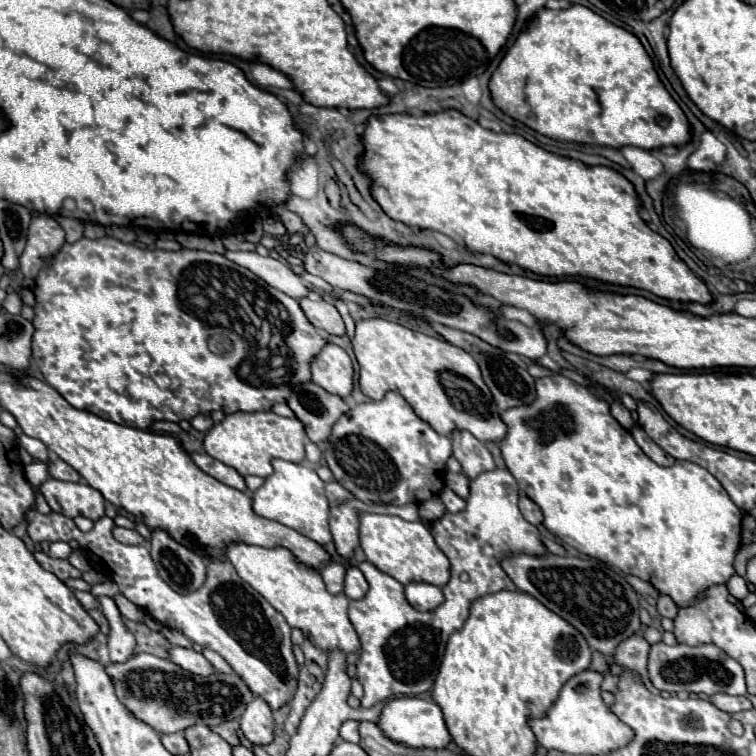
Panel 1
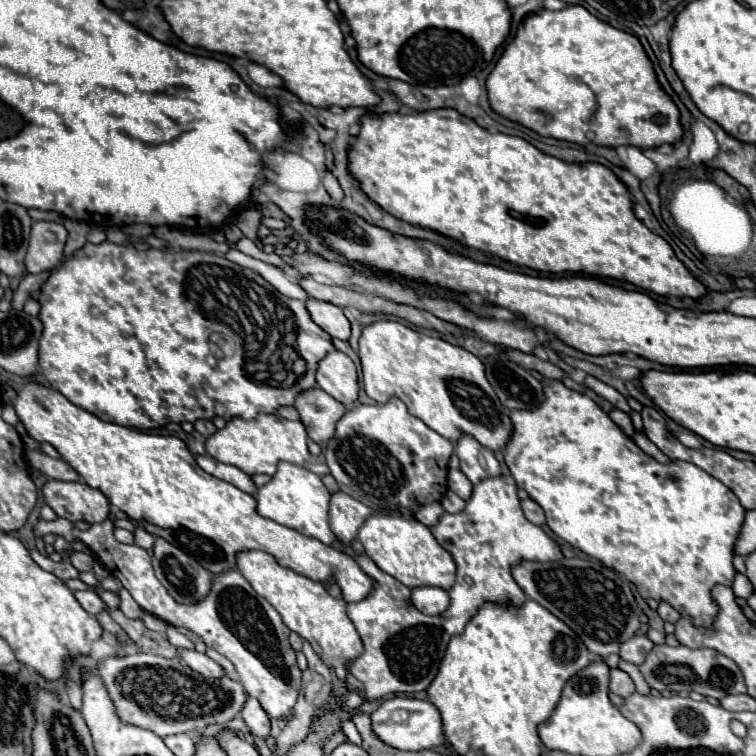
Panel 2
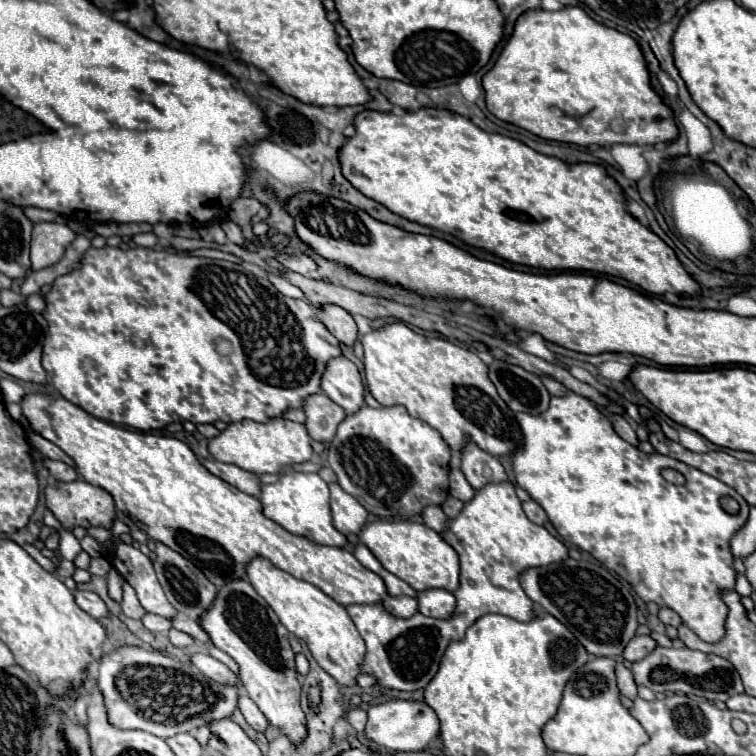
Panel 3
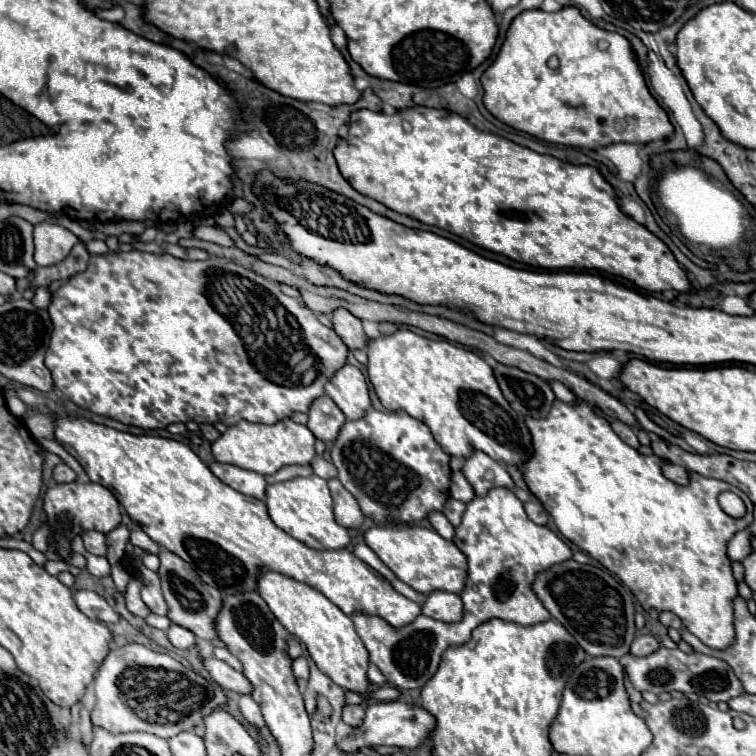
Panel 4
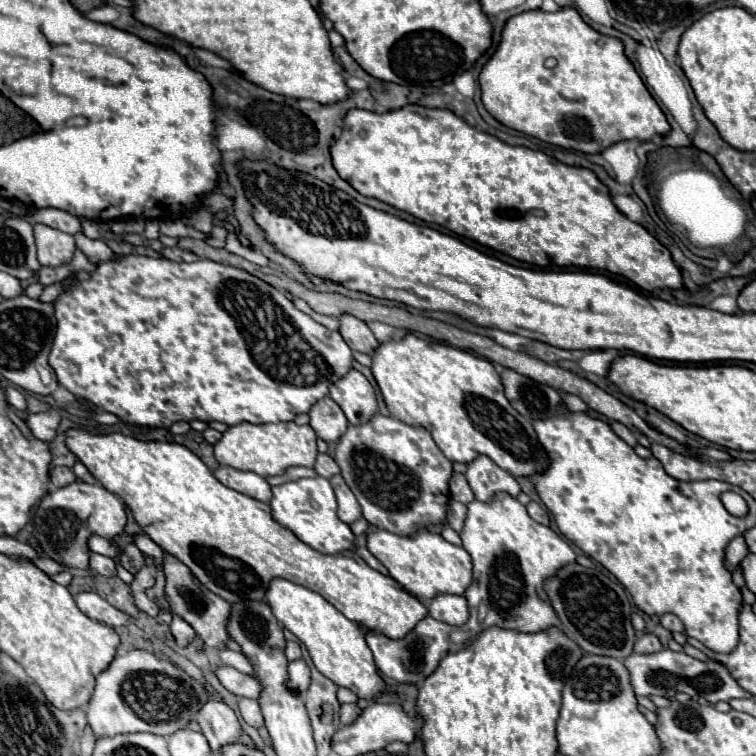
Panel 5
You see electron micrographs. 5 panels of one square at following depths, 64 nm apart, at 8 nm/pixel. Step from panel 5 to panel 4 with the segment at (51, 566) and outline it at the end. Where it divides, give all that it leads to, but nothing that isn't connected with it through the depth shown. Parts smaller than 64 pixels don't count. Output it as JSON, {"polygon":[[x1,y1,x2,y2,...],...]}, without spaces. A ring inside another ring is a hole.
{"polygon":[[48,560,45,564,45,569,49,574,52,574,54,576,60,574,61,572,71,572,74,576,77,576,81,573,81,569,78,569,72,565,69,565,68,563,62,561,62,560]]}

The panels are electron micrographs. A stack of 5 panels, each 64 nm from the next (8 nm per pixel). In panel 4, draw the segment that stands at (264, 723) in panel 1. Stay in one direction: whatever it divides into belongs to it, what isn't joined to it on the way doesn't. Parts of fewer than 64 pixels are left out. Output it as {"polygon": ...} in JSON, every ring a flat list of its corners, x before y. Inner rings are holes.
{"polygon":[[242,694,240,696,240,712,244,714,244,718,254,726,254,728,264,728,264,718,262,718,262,712,258,708,258,704,248,696,248,694]]}

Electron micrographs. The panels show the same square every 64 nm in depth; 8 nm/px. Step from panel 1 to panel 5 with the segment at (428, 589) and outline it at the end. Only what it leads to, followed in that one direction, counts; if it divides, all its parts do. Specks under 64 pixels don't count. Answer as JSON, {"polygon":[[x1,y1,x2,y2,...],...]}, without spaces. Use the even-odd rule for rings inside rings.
{"polygon":[[438,594,428,606,428,616,450,626,460,626,464,624,464,620,468,620,466,598,454,594]]}

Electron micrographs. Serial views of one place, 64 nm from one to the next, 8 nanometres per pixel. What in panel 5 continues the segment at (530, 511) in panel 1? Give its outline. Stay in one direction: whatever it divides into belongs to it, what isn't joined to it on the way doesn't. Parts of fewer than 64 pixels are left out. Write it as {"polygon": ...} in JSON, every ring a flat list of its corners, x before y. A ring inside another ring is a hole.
{"polygon":[[530,502,528,506,526,506,526,510,528,510,528,514,530,514,530,518,532,520,536,520,538,524,544,524,544,526,548,526,548,522,550,522,550,518,548,518,548,512,538,504,538,502]]}

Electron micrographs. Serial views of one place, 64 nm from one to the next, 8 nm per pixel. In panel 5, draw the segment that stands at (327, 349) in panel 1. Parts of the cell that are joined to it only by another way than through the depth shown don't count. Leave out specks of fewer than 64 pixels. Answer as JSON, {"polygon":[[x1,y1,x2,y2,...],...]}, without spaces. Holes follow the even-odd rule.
{"polygon":[[354,368,330,386,330,398,342,408,350,424,364,424,372,412,378,412,372,384]]}

